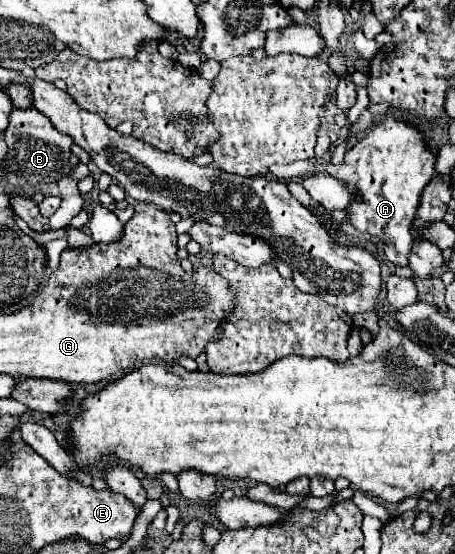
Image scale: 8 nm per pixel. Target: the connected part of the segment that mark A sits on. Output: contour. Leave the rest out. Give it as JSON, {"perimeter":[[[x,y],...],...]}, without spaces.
{"perimeter":[[[382,117],[376,127],[360,133],[354,147],[346,151],[340,167],[326,167],[326,171],[338,181],[344,181],[344,185],[356,187],[358,195],[346,209],[348,217],[360,233],[382,239],[384,255],[394,265],[408,263],[408,253],[414,243],[410,225],[416,217],[422,191],[434,177],[434,161],[434,153],[428,151],[422,135],[414,127],[392,117]]]}

